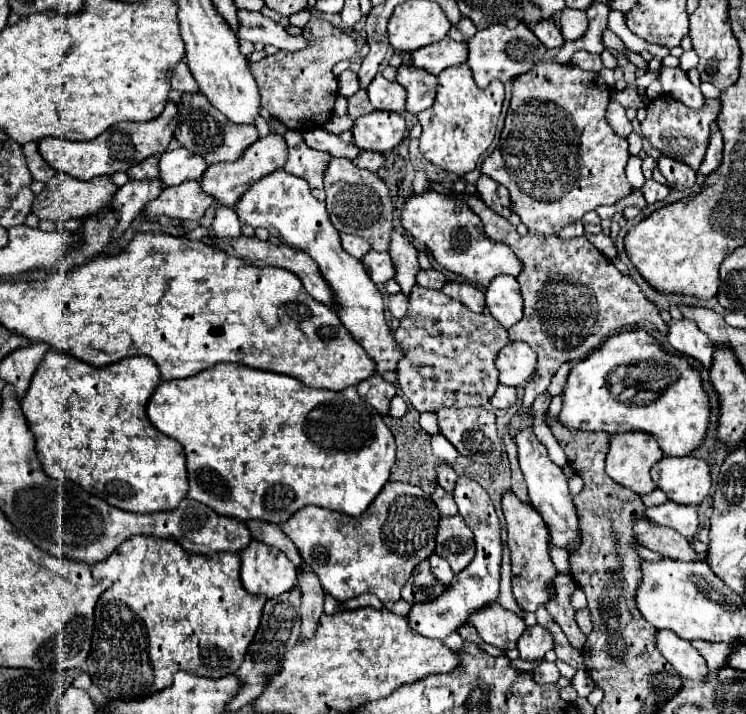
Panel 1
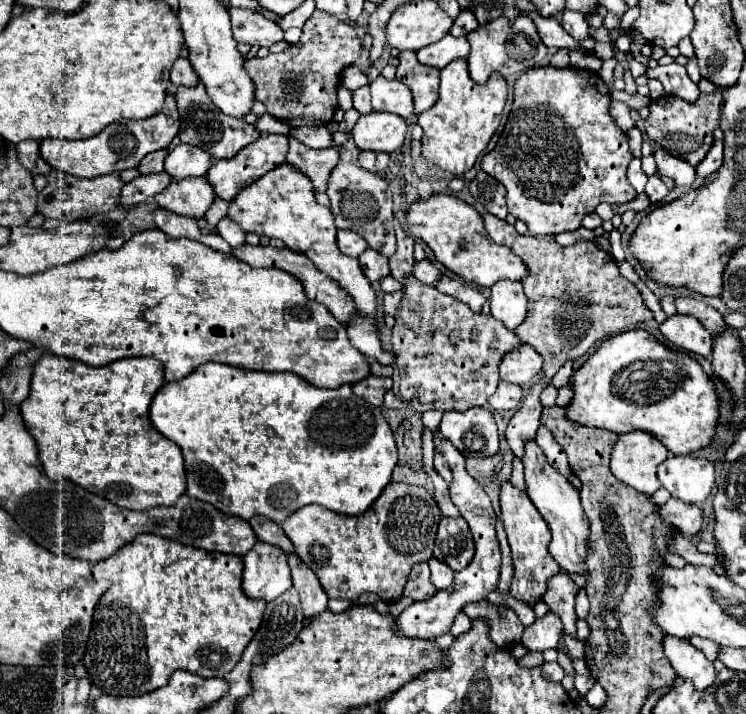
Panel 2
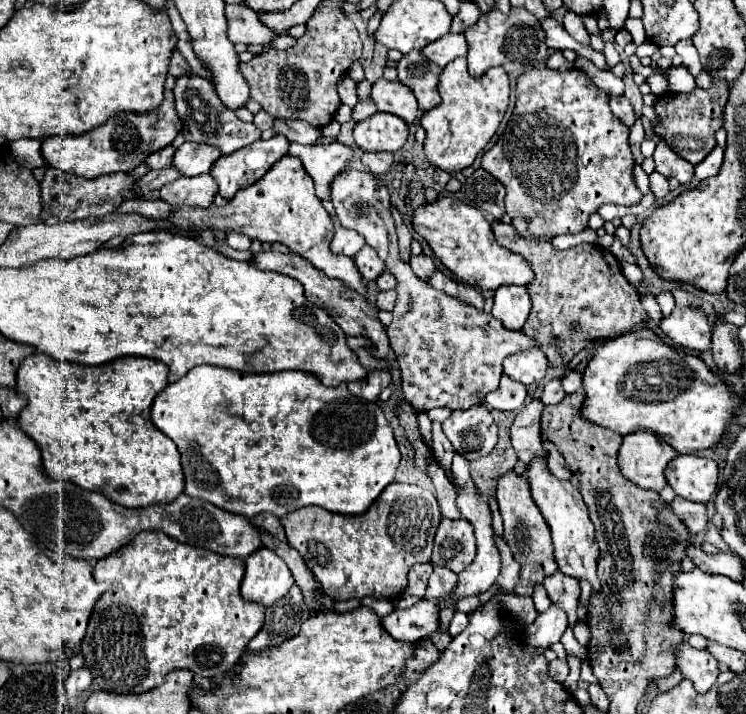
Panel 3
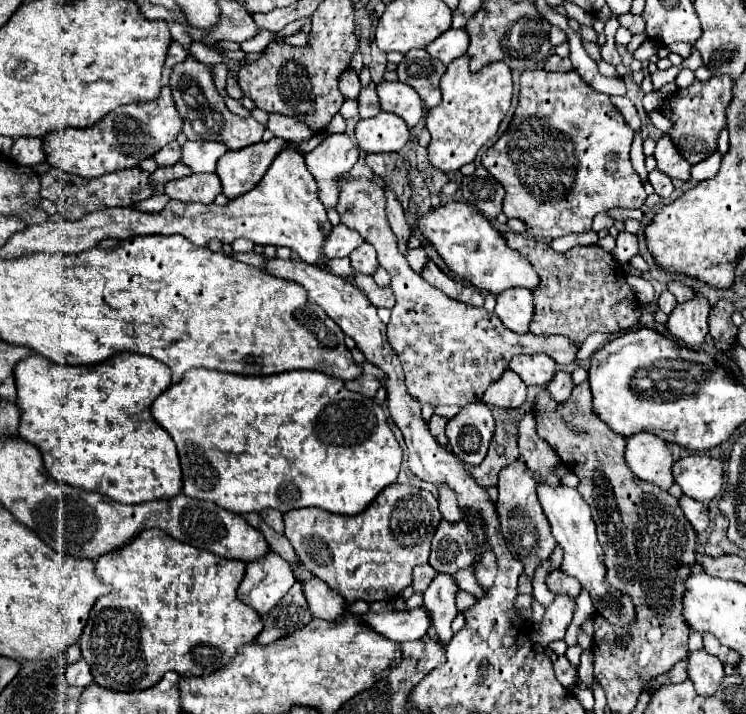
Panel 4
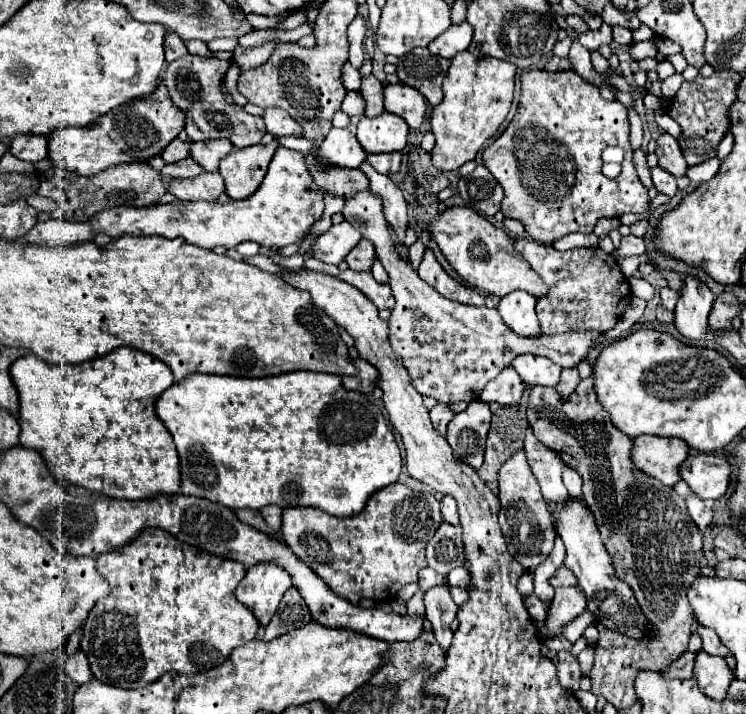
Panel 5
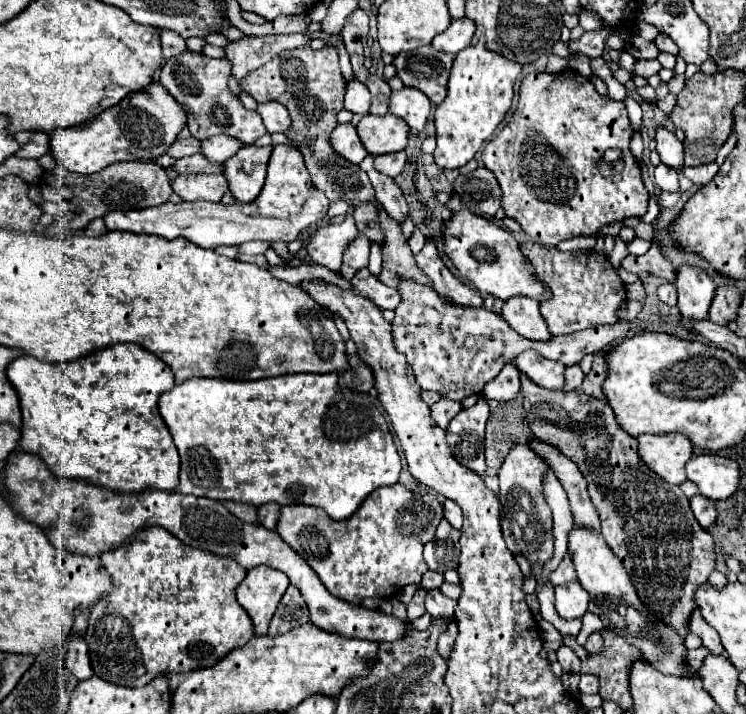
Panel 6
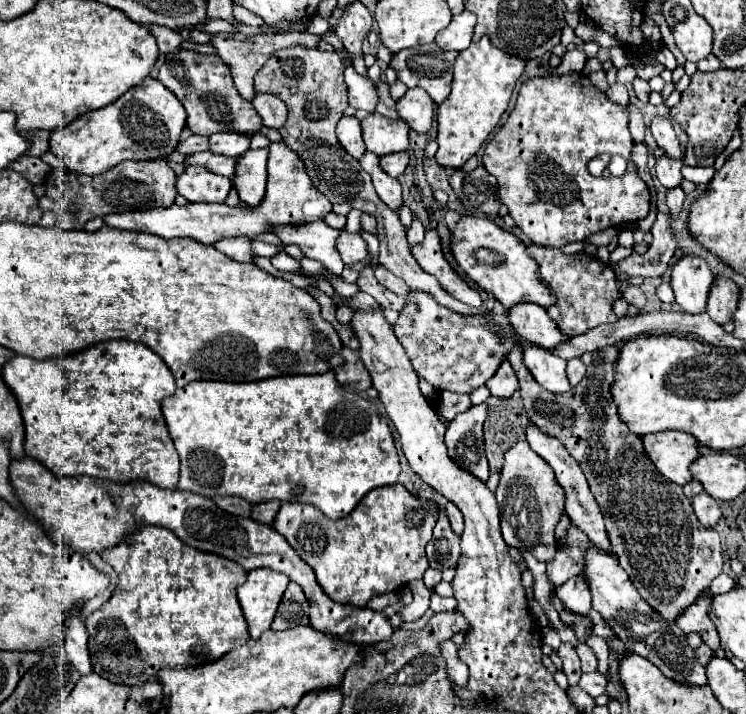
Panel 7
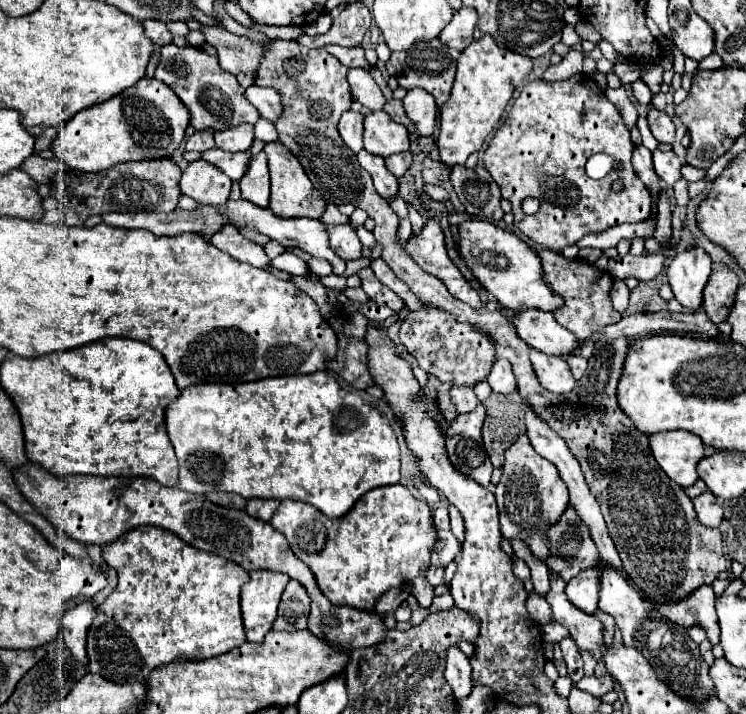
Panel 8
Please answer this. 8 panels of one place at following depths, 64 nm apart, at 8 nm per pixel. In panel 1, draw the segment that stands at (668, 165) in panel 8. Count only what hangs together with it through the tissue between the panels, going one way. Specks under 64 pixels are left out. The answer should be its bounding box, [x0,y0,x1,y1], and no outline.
[640,180,670,204]

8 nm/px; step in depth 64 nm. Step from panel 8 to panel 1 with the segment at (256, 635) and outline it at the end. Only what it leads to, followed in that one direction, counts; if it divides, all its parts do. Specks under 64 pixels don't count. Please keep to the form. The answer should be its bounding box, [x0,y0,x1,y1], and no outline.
[240,540,298,598]

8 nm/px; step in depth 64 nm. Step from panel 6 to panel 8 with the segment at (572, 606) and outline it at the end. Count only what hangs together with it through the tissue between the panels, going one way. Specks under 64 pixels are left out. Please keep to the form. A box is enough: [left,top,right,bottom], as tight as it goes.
[564,568,598,614]

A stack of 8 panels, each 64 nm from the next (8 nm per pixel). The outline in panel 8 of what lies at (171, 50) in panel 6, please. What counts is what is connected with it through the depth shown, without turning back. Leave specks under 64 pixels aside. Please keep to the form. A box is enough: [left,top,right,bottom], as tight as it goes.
[142,20,172,46]

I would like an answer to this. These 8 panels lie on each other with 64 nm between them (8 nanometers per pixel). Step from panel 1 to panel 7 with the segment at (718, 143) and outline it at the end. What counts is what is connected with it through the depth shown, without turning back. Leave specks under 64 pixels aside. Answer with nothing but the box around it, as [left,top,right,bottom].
[682,166,714,184]

